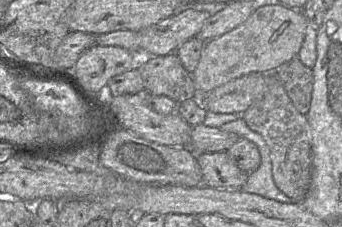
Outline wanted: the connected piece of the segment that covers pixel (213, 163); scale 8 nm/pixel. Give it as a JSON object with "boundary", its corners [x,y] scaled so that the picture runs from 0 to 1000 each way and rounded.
{"boundary":[[[655,670],[573,678],[591,762],[591,815],[632,833],[705,837],[725,767],[708,753]]]}

